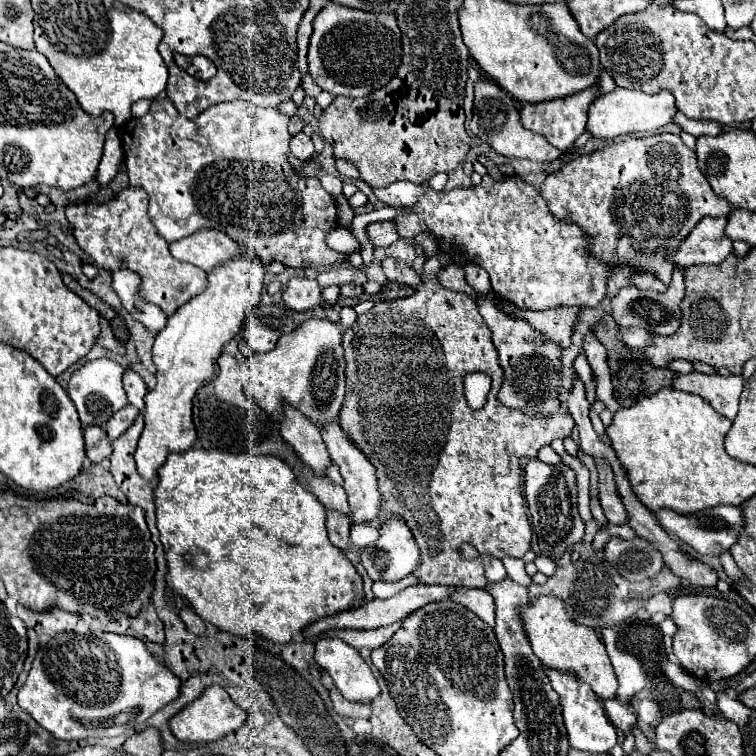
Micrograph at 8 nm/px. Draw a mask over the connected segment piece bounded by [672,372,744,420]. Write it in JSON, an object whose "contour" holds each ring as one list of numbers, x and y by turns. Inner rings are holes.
{"contour":[[690,372,676,374,672,378,672,388,702,396,714,410,718,410,730,420,738,414,738,398,742,386,744,386,742,376,716,376]]}

